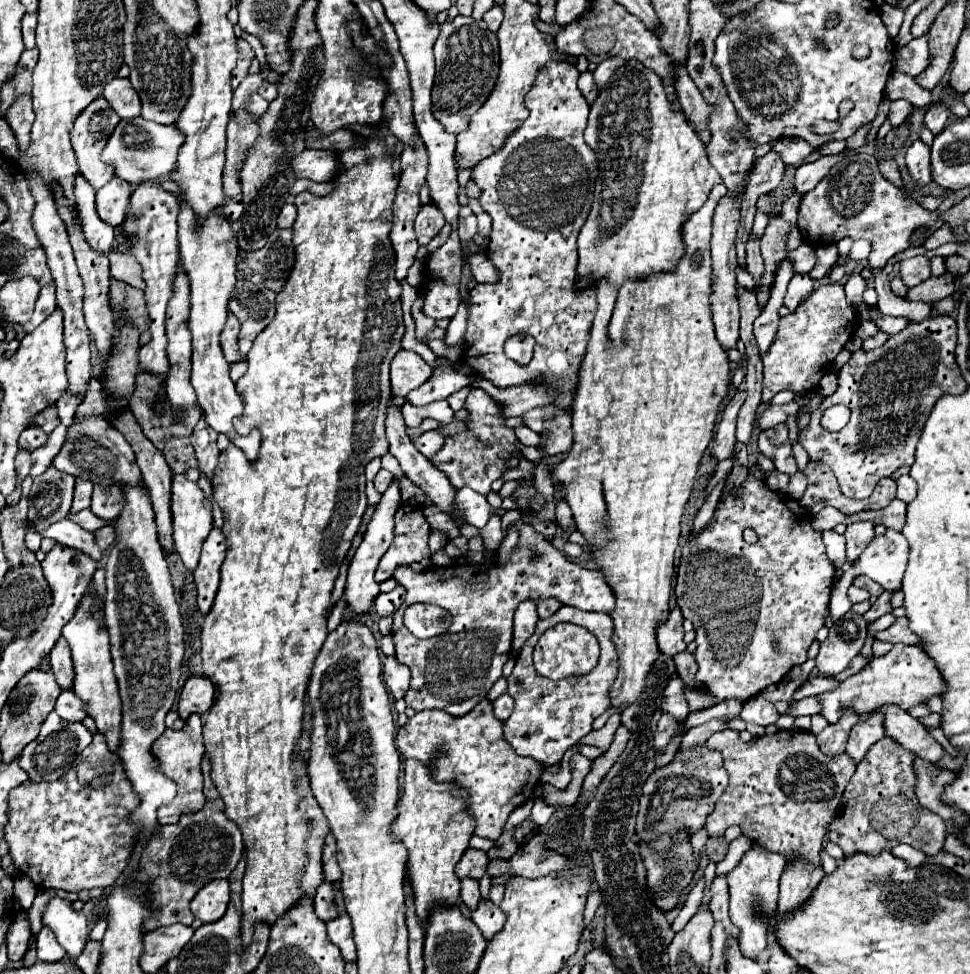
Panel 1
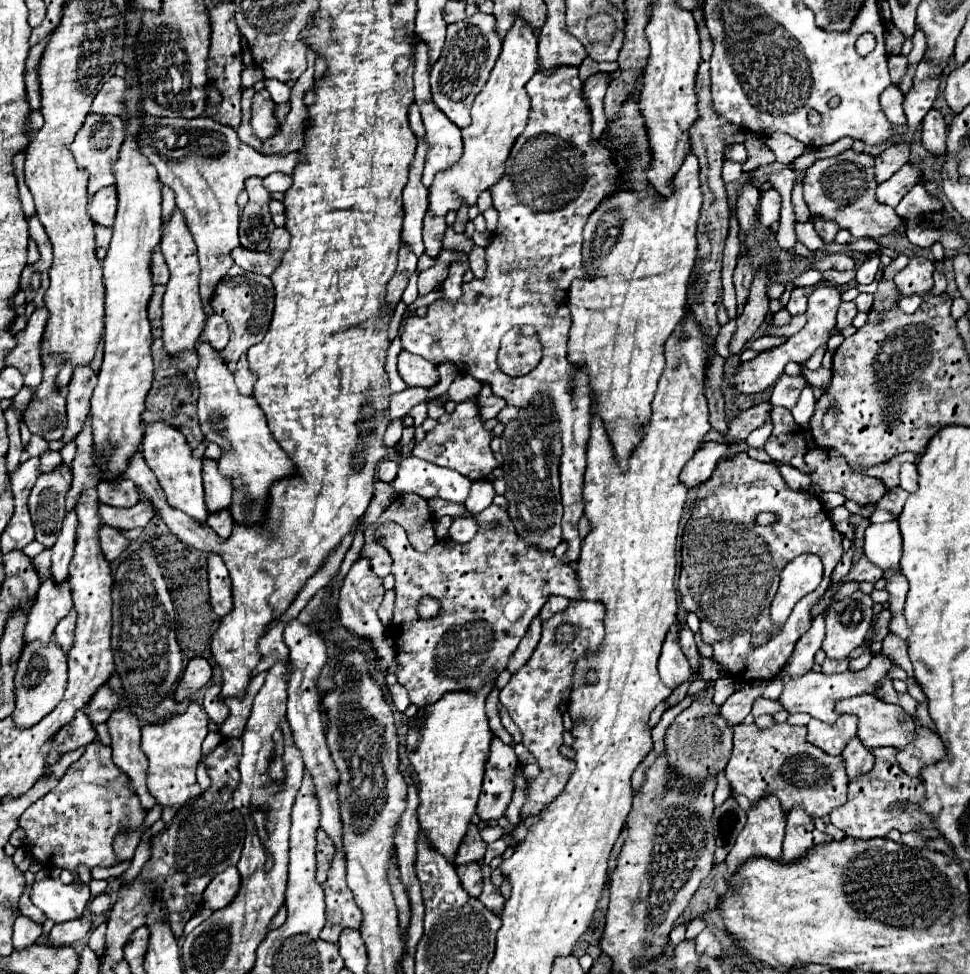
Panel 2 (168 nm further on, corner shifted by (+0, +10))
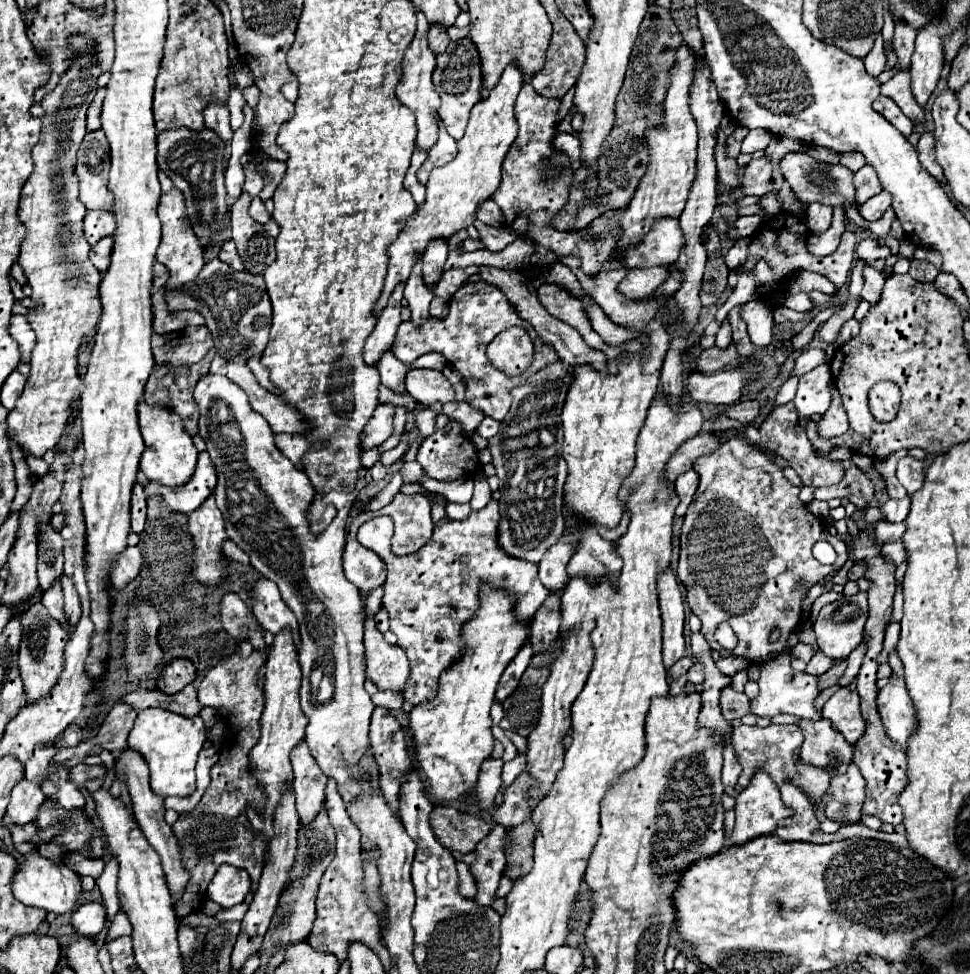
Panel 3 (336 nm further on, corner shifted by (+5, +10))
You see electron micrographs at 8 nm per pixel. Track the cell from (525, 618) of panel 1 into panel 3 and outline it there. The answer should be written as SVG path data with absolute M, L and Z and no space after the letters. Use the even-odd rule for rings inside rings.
M527 642L527 644L519 650L519 654L511 660L511 664L507 666L507 670L503 672L501 682L499 682L499 686L497 686L495 702L501 704L501 702L505 702L505 698L509 698L509 696L513 694L513 690L515 690L515 688L519 686L519 682L521 682L521 676L523 676L525 668L529 666L531 656L533 656L533 652L531 652L531 644Z

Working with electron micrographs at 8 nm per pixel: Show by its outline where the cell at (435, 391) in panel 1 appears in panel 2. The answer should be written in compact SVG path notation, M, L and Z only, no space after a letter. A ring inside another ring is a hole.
M414 386L414 388L406 388L398 394L390 396L390 420L394 418L402 418L406 416L416 404L426 402L428 398L428 390L424 390L422 386Z

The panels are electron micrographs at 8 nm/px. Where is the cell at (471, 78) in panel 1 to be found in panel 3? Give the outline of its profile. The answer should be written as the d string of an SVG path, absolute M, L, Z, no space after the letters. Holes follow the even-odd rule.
M461 38L459 42L453 42L443 54L437 56L437 68L433 72L433 84L437 88L437 94L441 96L441 110L439 116L447 128L447 132L455 138L461 140L467 120L469 120L469 112L475 106L475 102L479 102L479 90L481 90L481 62L479 62L479 54L475 44L469 38Z

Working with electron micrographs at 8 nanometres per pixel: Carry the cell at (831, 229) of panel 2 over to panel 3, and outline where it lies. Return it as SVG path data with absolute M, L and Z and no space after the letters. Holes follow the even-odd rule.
M819 202L809 204L809 216L807 216L807 226L811 234L823 234L831 226L831 206L823 206Z

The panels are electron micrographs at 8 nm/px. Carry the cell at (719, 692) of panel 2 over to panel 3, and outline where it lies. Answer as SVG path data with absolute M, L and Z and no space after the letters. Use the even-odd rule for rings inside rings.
M731 686L723 688L721 692L721 714L727 718L727 722L733 722L749 712L749 698L743 692L735 692Z

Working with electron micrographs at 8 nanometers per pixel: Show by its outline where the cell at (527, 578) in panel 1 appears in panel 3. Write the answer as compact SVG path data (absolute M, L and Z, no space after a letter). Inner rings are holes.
M489 500L485 508L471 510L463 522L451 518L435 522L431 540L421 550L407 556L391 554L394 532L391 516L371 518L357 532L357 540L373 550L387 566L383 608L389 614L391 632L397 636L397 644L407 652L411 664L411 676L403 692L403 698L411 704L435 698L439 674L453 666L463 652L463 638L459 638L461 628L479 608L479 588L483 582L503 586L507 592L515 594L519 598L515 612L523 620L531 620L549 596L547 588L539 582L535 564L511 558L499 548L497 522L499 502Z

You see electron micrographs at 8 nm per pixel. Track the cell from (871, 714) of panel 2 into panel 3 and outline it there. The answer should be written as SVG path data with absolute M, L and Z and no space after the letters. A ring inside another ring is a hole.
M839 688L823 706L821 716L831 720L831 724L835 726L835 730L839 730L847 742L851 746L855 746L855 742L861 738L861 734L865 732L865 720L861 716L859 710L859 694L857 690L849 690L849 688Z

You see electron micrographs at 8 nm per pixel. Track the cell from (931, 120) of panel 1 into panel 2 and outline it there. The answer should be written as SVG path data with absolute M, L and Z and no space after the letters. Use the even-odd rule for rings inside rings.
M932 108L922 120L922 142L924 148L932 154L944 154L946 144L946 122L940 110Z

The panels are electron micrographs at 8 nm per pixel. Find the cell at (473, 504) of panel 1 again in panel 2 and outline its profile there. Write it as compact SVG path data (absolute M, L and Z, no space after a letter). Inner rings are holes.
M408 456L400 462L400 468L398 468L398 476L392 480L392 488L396 494L418 494L426 500L430 498L444 498L448 502L456 502L456 504L464 504L468 494L470 494L470 486L472 482L468 478L464 478L462 474L458 474L456 470L448 470L448 468L440 468L440 466L434 466L432 462L426 462L426 460L420 460L416 456Z

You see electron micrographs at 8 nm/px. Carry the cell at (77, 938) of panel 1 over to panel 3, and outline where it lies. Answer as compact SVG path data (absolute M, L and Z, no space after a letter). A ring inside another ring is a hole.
M31 850L23 856L23 860L17 864L15 878L13 878L13 894L19 902L35 908L43 908L53 914L65 914L71 912L79 894L81 894L81 878L69 870L65 864L51 862L43 858L37 850Z

